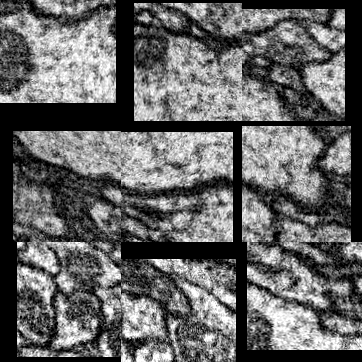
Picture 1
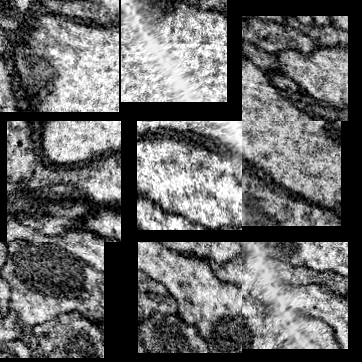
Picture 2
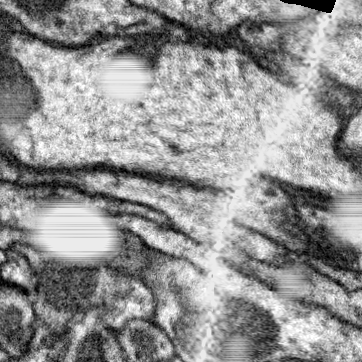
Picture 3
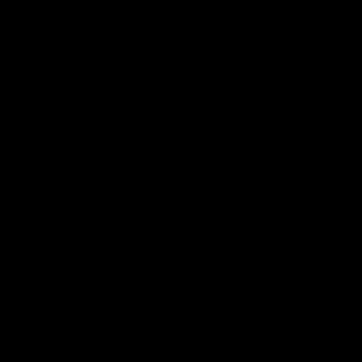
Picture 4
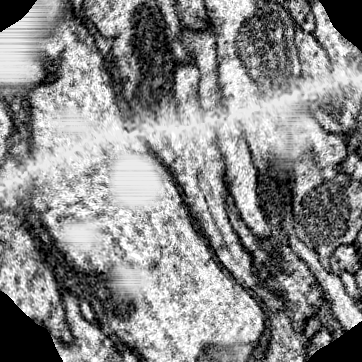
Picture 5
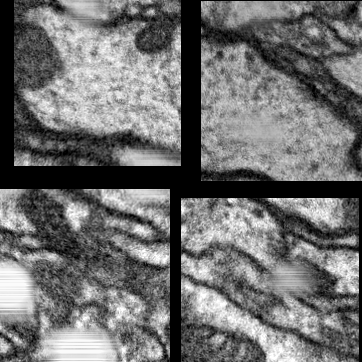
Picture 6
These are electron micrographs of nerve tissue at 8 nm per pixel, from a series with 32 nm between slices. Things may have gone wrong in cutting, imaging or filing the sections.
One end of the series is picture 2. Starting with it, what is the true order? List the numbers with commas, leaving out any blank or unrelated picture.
2, 5, 3, 6, 1

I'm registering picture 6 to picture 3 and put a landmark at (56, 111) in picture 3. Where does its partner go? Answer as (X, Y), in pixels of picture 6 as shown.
(83, 78)

